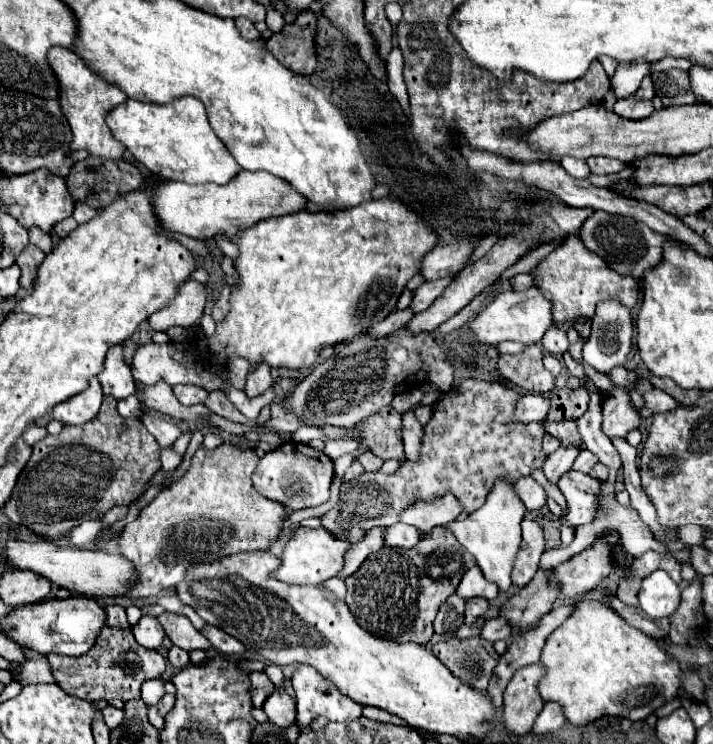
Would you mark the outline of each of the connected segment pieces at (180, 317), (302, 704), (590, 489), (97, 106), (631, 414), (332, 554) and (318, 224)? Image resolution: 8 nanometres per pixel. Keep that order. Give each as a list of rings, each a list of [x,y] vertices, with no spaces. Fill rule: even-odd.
[[[186,280],[186,284],[180,286],[176,298],[166,304],[164,308],[156,310],[148,322],[154,330],[166,332],[172,326],[182,326],[182,328],[192,328],[196,320],[202,316],[206,304],[206,290],[204,284],[196,280]]]
[[[308,664],[296,666],[292,686],[298,704],[298,726],[310,724],[310,720],[316,716],[326,716],[334,722],[346,722],[362,714],[362,704],[356,704],[346,694],[338,692],[330,680],[322,678],[318,670]]]
[[[570,470],[560,478],[558,488],[562,490],[568,504],[568,514],[566,514],[568,526],[576,528],[580,524],[594,520],[598,512],[598,500],[600,500],[600,488],[602,488],[600,480],[594,480],[588,474]]]
[[[52,48],[50,50],[50,66],[56,72],[60,80],[60,104],[64,116],[68,114],[68,124],[72,128],[74,140],[70,144],[70,150],[88,150],[92,156],[100,156],[106,160],[120,160],[124,156],[122,144],[114,140],[110,128],[106,128],[106,114],[122,104],[128,96],[114,84],[110,84],[104,76],[100,76],[96,70],[92,70],[82,56],[74,54],[66,48]]]
[[[622,388],[610,392],[602,402],[602,432],[612,438],[626,438],[626,434],[640,426],[640,416],[636,408],[630,404],[628,394]]]
[[[300,526],[294,530],[292,538],[286,542],[282,556],[280,556],[280,566],[278,570],[272,572],[276,580],[282,580],[286,584],[322,584],[328,578],[334,578],[342,566],[344,566],[344,554],[350,548],[348,542],[338,540],[324,528],[304,528]]]
[[[380,198],[348,210],[294,212],[266,218],[244,228],[236,244],[240,250],[238,258],[234,258],[238,280],[230,292],[230,310],[216,322],[214,336],[198,340],[198,352],[202,352],[204,358],[220,362],[244,358],[250,370],[262,362],[270,368],[302,370],[314,366],[324,346],[350,342],[364,334],[370,324],[384,320],[396,308],[406,282],[418,274],[420,258],[438,244],[438,238],[430,226],[404,204]]]

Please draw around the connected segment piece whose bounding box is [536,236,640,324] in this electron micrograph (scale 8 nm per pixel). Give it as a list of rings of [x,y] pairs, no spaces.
[[[568,236],[554,252],[538,264],[540,290],[552,300],[554,322],[570,322],[576,318],[594,318],[596,304],[602,300],[618,300],[628,308],[640,304],[640,282],[632,276],[620,276],[598,254],[590,252],[578,236]]]

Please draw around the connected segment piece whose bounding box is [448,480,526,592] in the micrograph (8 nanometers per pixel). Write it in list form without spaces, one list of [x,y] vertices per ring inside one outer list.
[[[496,480],[482,508],[472,512],[462,522],[448,524],[448,528],[456,534],[458,542],[476,558],[476,564],[484,572],[486,580],[494,582],[502,592],[506,592],[512,586],[510,574],[512,574],[512,566],[520,548],[520,522],[524,518],[524,512],[526,508],[516,496],[514,486],[506,480]]]

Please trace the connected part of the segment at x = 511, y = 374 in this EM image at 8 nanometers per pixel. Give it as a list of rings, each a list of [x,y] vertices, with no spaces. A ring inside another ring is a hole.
[[[528,344],[520,354],[500,354],[496,370],[508,382],[530,394],[544,394],[554,388],[554,376],[542,364],[542,346]]]

